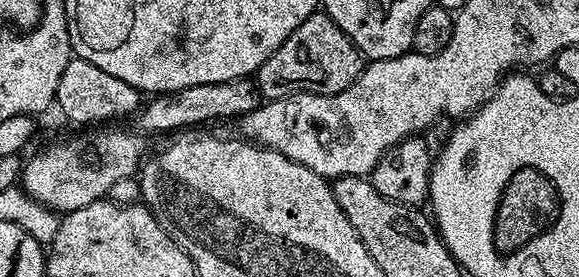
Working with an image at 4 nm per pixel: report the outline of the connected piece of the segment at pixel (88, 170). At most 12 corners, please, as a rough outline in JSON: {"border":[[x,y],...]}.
{"border":[[94,129],[23,164],[26,194],[66,214],[143,162],[141,134]]}

